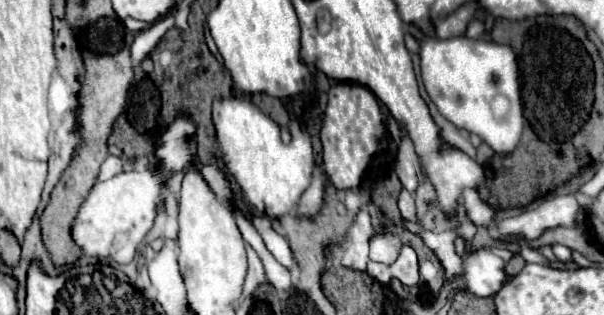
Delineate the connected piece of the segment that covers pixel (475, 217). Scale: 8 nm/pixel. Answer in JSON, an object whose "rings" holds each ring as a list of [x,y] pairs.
{"rings":[[[465,190],[465,192],[463,192],[463,198],[461,198],[461,204],[467,208],[469,218],[471,218],[477,226],[487,226],[487,224],[491,224],[495,210],[493,210],[487,202],[481,200],[481,196],[477,194],[477,190]]]}

